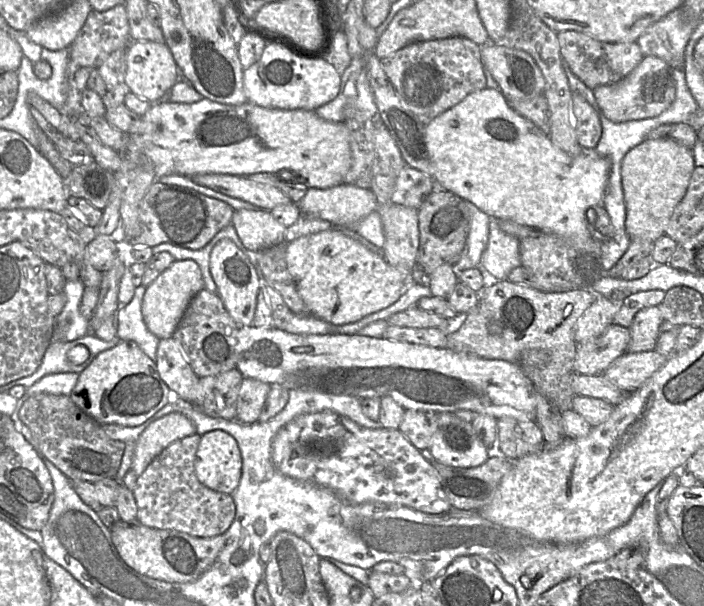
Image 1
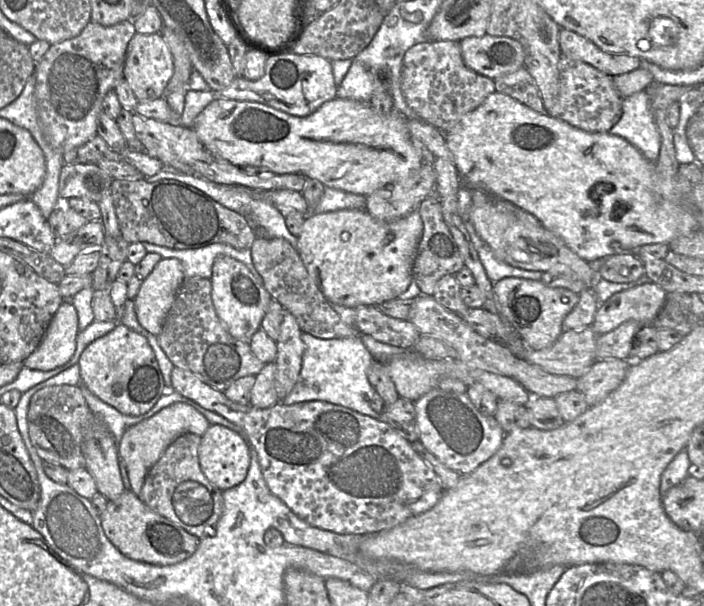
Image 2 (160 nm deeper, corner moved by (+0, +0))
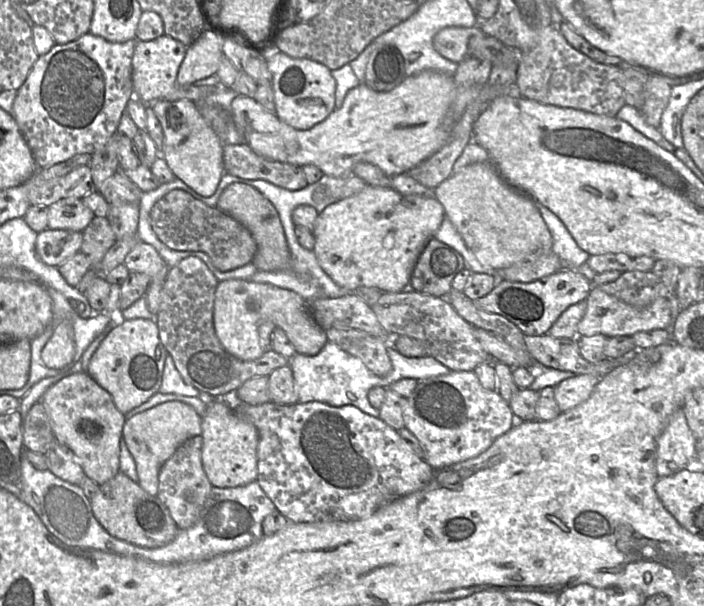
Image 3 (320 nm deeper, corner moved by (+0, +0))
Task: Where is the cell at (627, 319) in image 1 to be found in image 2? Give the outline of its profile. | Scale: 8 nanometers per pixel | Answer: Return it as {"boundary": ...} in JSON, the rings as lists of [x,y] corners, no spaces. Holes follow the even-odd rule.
{"boundary":[[[651,281],[615,293],[598,305],[591,328],[599,336],[630,320],[650,325],[661,311],[666,297],[667,292]]]}

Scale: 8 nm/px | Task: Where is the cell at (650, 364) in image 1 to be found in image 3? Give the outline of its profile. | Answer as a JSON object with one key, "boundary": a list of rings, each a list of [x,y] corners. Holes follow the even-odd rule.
{"boundary":[[[591,374],[574,375],[554,387],[554,397],[561,412],[571,410],[586,401],[600,378]]]}

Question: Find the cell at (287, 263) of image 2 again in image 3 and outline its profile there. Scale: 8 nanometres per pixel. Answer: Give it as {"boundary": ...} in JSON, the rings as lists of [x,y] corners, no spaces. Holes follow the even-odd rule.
{"boundary":[[[336,328],[325,330],[325,334],[328,341],[360,359],[375,375],[383,377],[392,370],[392,364],[387,355],[391,336],[380,338],[361,330]]]}

